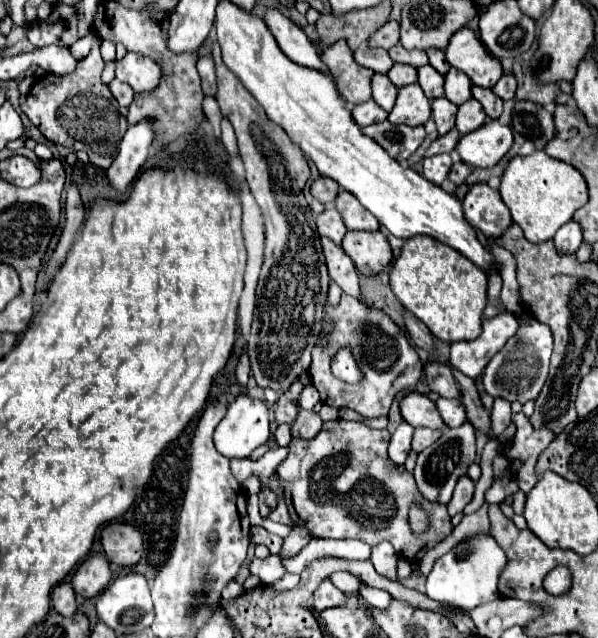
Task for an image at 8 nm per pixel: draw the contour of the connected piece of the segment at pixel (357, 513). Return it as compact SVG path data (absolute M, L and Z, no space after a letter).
M335 420L329 422L321 428L321 432L313 440L291 440L289 442L289 456L279 464L277 474L281 476L285 494L287 494L287 504L291 518L295 522L303 522L305 528L317 536L317 538L355 538L361 542L367 542L369 546L377 546L379 542L387 540L393 544L397 554L419 562L423 554L435 544L439 544L443 538L447 538L453 532L451 516L447 514L447 508L427 508L433 516L431 528L415 536L409 530L409 518L407 510L411 502L419 502L419 492L417 484L411 472L405 470L405 466L397 466L389 460L387 456L387 446L389 446L391 434L387 430L373 430L361 422L345 422L345 420Z

